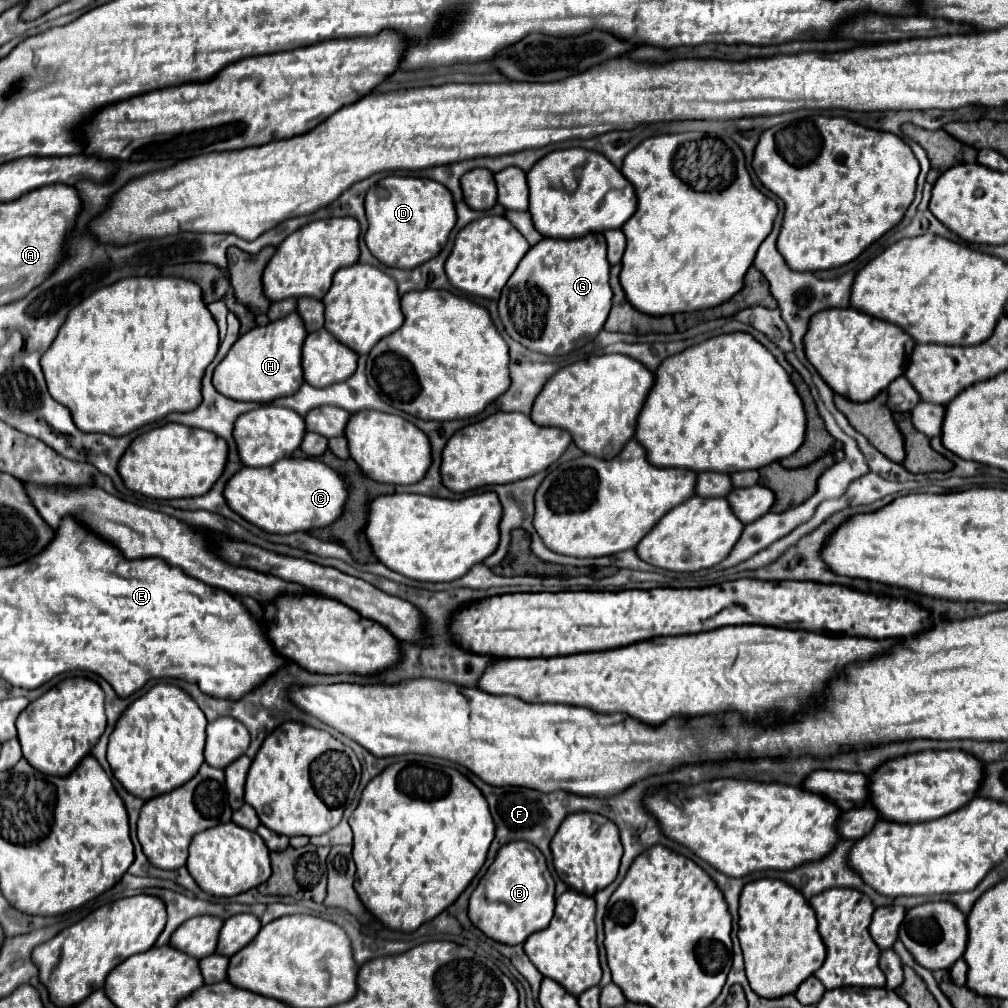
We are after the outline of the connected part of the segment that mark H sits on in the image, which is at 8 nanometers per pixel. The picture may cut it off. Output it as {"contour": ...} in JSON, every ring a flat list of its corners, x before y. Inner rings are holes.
{"contour":[[297,312,277,322,269,322,267,326,251,328,231,346,225,360,215,368,213,386,227,398,259,404,267,404,275,398,295,394,305,382,301,366,301,348,305,338,307,330]]}

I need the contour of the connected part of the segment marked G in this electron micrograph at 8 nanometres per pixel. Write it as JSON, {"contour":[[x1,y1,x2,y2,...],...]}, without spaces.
{"contour":[[603,234,553,240,543,238,525,254,499,298,499,318,507,334,533,352,563,356,593,340,611,310,607,242]]}

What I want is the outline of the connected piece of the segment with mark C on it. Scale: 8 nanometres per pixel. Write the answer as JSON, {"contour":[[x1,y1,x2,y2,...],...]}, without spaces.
{"contour":[[283,458,269,468,245,466,227,482,223,494,231,510,271,534,331,526,341,518,349,498,345,480,333,468,313,458]]}

